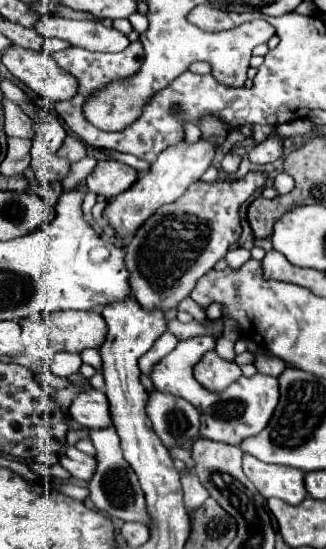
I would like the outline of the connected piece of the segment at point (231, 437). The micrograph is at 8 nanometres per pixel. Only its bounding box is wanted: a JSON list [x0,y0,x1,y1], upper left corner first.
[151,338,280,444]

